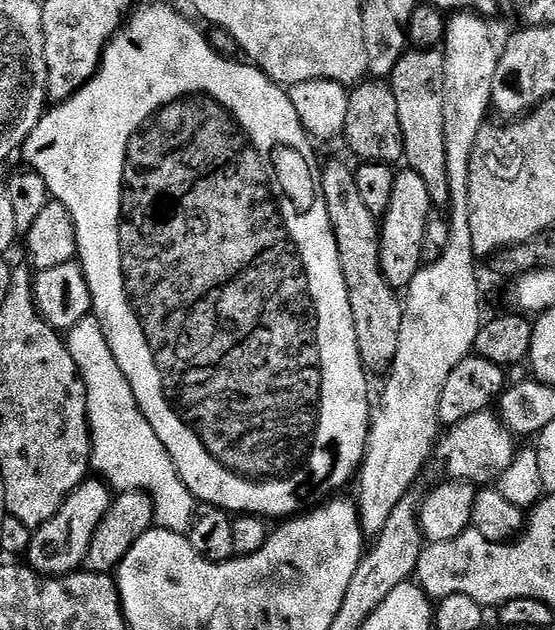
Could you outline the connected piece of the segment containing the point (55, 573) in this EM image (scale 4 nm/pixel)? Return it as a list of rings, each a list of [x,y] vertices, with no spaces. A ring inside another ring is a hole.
[[[102,480],[99,481],[84,481],[79,488],[72,491],[69,499],[65,499],[61,511],[57,511],[57,515],[53,515],[49,523],[32,532],[31,546],[25,554],[25,561],[42,577],[65,577],[82,566],[89,551],[89,543],[93,543],[93,531],[97,531],[101,519],[105,519],[113,500],[112,490]]]

